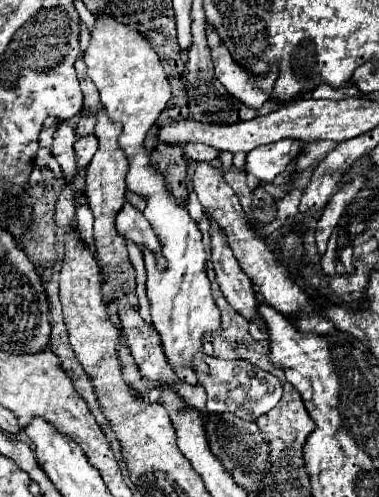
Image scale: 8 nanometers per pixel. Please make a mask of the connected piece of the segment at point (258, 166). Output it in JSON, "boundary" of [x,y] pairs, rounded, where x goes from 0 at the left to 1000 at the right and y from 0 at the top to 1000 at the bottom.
{"boundary":[[[770,280],[681,294],[649,310],[649,350],[675,354],[686,366],[718,366],[792,306],[797,286]]]}

